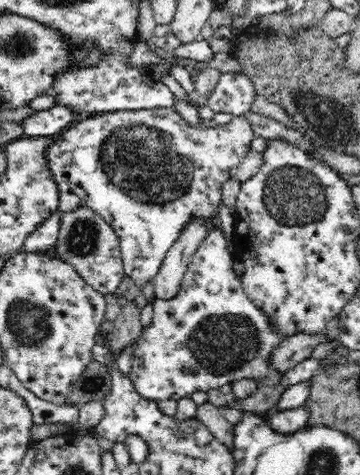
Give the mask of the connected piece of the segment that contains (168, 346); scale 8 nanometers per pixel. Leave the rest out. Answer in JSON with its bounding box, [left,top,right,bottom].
[129,226,285,403]

